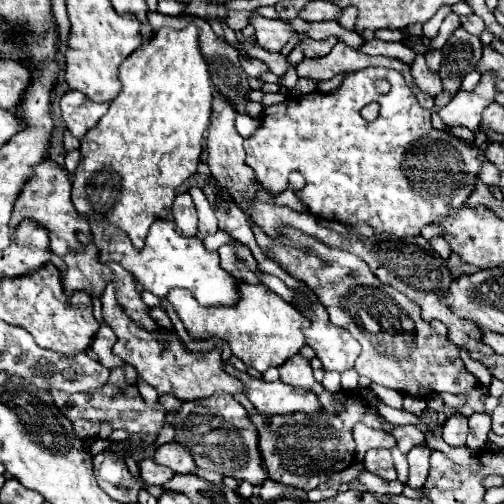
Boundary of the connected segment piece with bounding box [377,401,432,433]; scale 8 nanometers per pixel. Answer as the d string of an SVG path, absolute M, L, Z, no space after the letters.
M380 401L377 406L377 412L387 422L393 425L414 425L421 432L431 432L432 430L424 424L417 416L405 411L404 409L395 409L387 406L383 401Z

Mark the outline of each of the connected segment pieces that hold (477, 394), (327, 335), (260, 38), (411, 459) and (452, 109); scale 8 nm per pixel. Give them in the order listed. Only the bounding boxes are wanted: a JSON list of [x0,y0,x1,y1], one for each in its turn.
[[464,386,488,414],[302,304,360,370],[248,14,294,52],[408,446,430,490],[438,72,496,132]]

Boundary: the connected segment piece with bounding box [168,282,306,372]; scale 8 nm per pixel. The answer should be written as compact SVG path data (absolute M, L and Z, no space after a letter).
M244 282L240 286L240 300L234 306L224 308L204 308L196 302L189 290L182 288L171 290L168 302L174 306L190 338L220 338L228 342L234 356L238 356L246 366L252 366L260 372L266 372L272 366L278 368L280 364L284 364L284 360L290 360L306 346L306 336L302 334L306 318L264 284L254 286Z

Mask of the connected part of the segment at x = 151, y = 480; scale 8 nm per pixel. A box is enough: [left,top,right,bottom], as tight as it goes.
[140,458,176,486]

